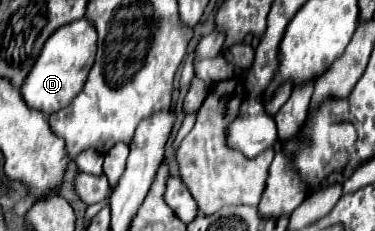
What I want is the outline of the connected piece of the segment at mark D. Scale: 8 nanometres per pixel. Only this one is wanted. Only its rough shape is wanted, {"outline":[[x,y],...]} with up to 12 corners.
{"outline":[[86,17],[54,31],[24,81],[50,115],[82,91],[98,49]]}

